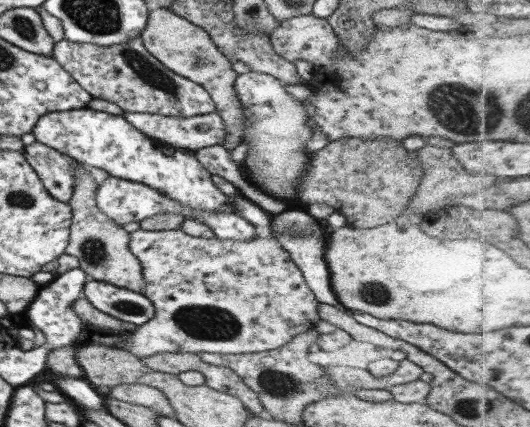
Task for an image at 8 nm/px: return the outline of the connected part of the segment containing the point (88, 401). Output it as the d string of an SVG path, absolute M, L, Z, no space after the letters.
M50 372L54 376L54 383L57 390L64 396L67 395L72 400L76 401L79 406L88 406L88 409L94 411L105 411L103 403L104 396L97 394L86 380L77 378L66 378L58 376Z

